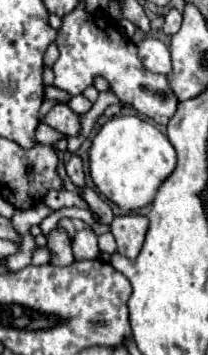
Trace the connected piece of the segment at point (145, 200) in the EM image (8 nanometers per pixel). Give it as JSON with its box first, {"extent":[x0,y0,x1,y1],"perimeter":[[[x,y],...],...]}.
{"extent":[89,116,177,212],"perimeter":[[[115,116],[93,138],[89,150],[89,172],[97,192],[125,212],[135,212],[153,202],[159,186],[175,170],[177,156],[167,136],[139,116]]]}

